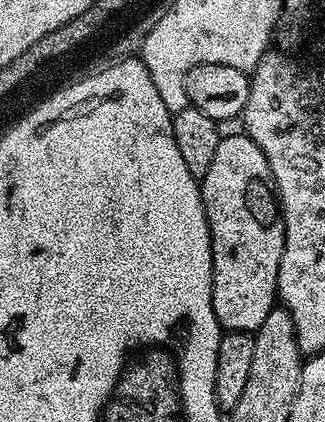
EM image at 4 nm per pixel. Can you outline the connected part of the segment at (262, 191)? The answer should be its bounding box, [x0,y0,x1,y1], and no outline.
[200,133,286,333]

